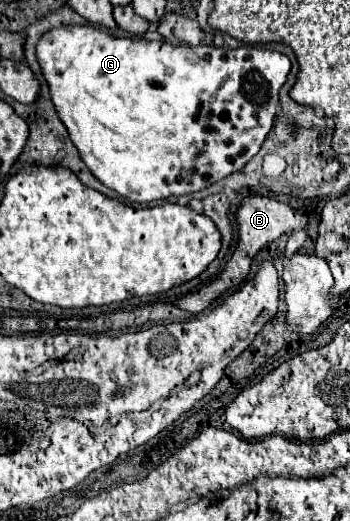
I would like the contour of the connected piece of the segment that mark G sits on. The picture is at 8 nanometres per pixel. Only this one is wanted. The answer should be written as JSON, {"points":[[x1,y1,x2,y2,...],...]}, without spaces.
{"points":[[61,25,49,29,37,43,37,61,41,65,43,77,49,85,49,95,51,101,57,109,59,119,67,127,69,139,77,147,83,163,93,171,93,175,105,185,117,191,121,197,131,199,133,203,151,203,159,199,167,199,171,195,189,195,195,191,201,191,209,187,211,183,217,183,219,179,239,171,247,161,251,161,257,151,261,149,267,133,273,127,275,115,279,111,279,89,287,79,287,73,291,69,289,59,279,53,279,51,269,51,263,47,255,45,243,45,237,49,227,49,227,47,215,47,215,45,197,45,197,47,187,47,179,45,175,47,173,43,167,41,147,41,141,37,111,37,105,31,95,29,93,25]]}

